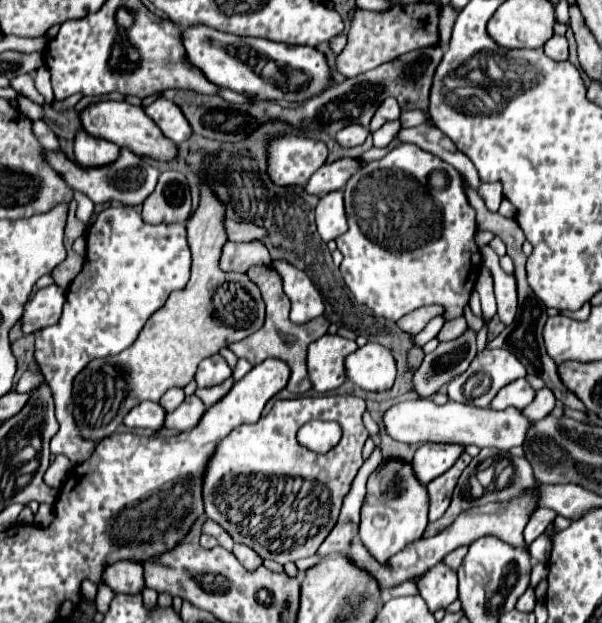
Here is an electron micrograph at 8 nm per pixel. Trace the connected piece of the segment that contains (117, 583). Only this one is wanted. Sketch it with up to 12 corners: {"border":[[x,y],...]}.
{"border":[[117,562],[105,570],[105,584],[117,594],[145,588],[139,562]]}

